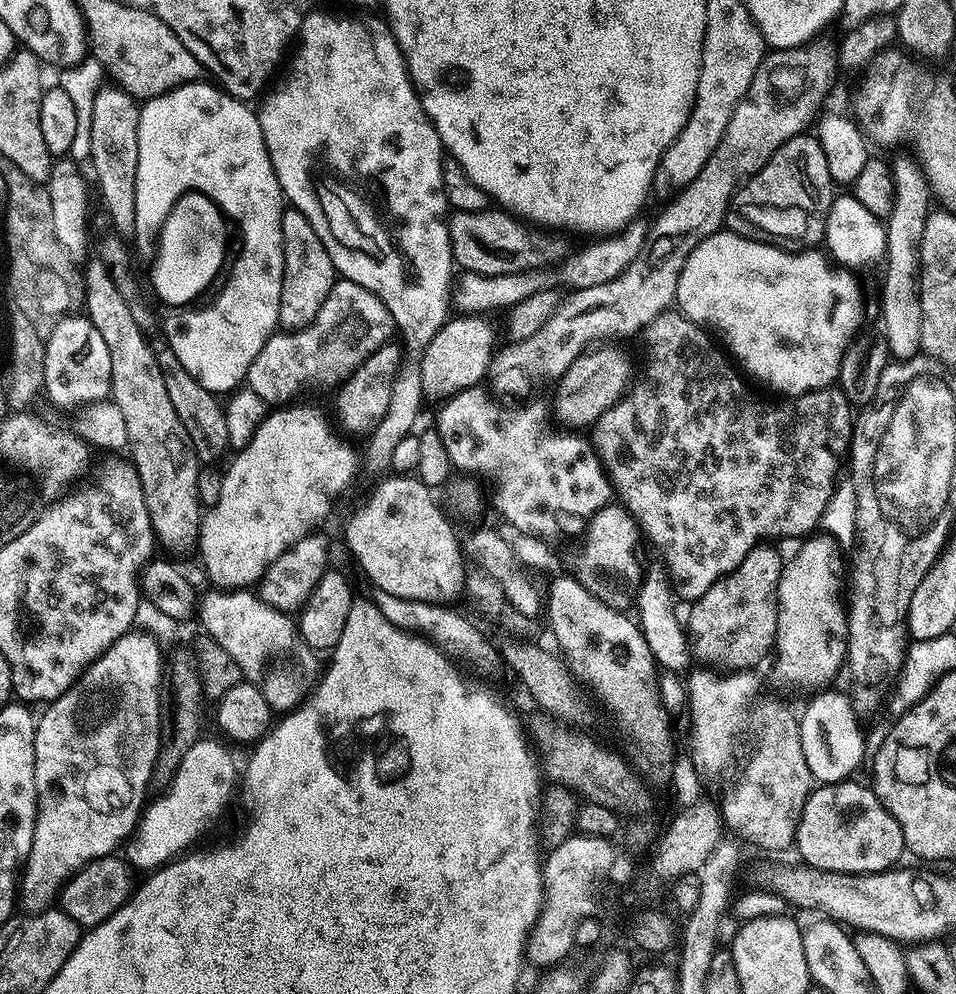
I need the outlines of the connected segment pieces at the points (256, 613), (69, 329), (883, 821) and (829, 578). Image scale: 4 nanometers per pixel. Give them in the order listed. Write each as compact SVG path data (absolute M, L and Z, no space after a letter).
M211 590L198 600L198 616L200 612L200 624L203 631L226 654L230 654L240 667L241 677L247 683L254 684L262 690L262 698L266 698L273 713L283 714L296 707L318 679L322 664L319 664L317 653L313 652L304 639L300 637L300 629L297 621L287 612L281 612L279 608L270 606L265 600L252 590Z
M69 314L56 321L51 332L47 333L46 343L46 378L44 392L46 400L57 404L60 408L76 408L79 404L95 405L109 399L112 391L112 375L110 374L110 350L106 350L106 342L102 334L94 330L87 315Z
M849 778L839 783L821 783L813 787L808 795L806 806L802 810L802 818L798 822L798 830L794 841L795 851L800 851L800 856L805 865L817 868L823 872L850 872L863 874L866 872L886 872L893 866L901 863L900 855L905 855L904 835L898 822L882 806L876 793L867 783L855 784L855 779Z
M820 535L805 539L796 558L785 563L776 599L776 668L790 683L811 690L831 685L848 654L848 620L840 609L840 552L835 539Z

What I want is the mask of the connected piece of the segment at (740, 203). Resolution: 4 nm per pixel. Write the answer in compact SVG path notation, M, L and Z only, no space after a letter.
M801 134L790 138L757 172L751 173L745 180L748 181L745 184L743 181L733 195L731 207L742 219L761 228L768 235L765 237L781 236L784 240L797 240L800 246L816 246L823 241L826 218L834 199L834 181L830 178L830 169L826 167L826 154L822 154L822 146L815 135Z

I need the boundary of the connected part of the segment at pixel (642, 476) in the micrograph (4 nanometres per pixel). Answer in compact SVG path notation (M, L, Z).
M669 310L655 316L646 332L657 344L656 352L660 355L652 360L653 388L644 388L641 392L629 391L614 407L606 410L594 425L594 431L596 431L594 447L610 473L615 491L619 497L621 494L624 498L623 505L639 521L643 533L649 536L664 554L666 560L664 562L674 585L675 595L681 601L695 602L702 598L702 594L706 594L706 590L710 590L710 586L714 586L714 582L718 582L724 576L729 576L740 565L742 558L746 558L746 554L750 554L750 550L754 550L757 544L772 538L768 536L804 538L817 531L816 523L823 518L824 511L826 516L832 503L832 494L836 491L838 483L836 475L840 472L840 455L843 452L845 455L849 451L852 442L854 408L848 403L843 392L835 387L819 388L817 392L807 392L791 398L772 398L776 400L767 400L766 397L751 392L748 389L749 381L737 371L733 361L718 347L717 341L701 325L692 323L679 311Z

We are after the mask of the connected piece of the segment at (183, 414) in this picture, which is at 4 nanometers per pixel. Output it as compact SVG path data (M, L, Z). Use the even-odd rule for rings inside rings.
M160 348L156 351L160 369L165 379L166 390L169 393L170 402L173 403L174 412L178 420L186 429L191 444L195 448L195 454L203 465L210 466L212 462L218 461L229 451L231 440L229 438L229 427L226 426L226 418L223 405L220 404L215 393L202 386L184 366L179 362L172 348Z

